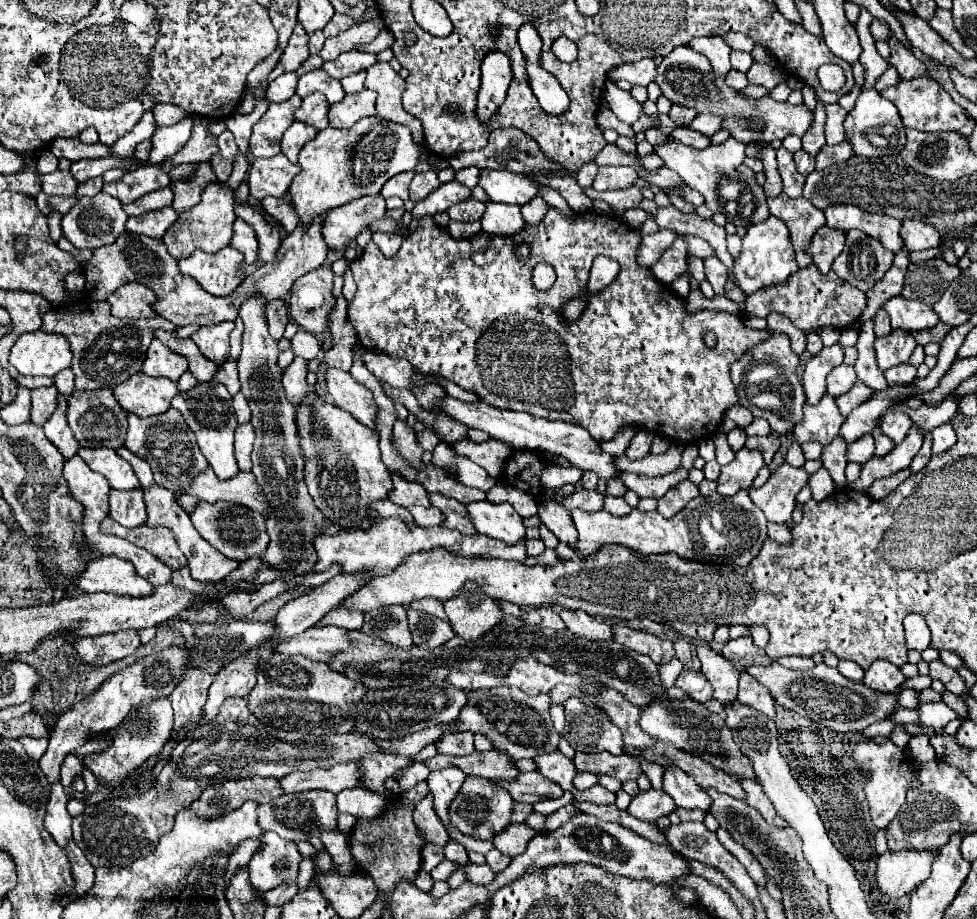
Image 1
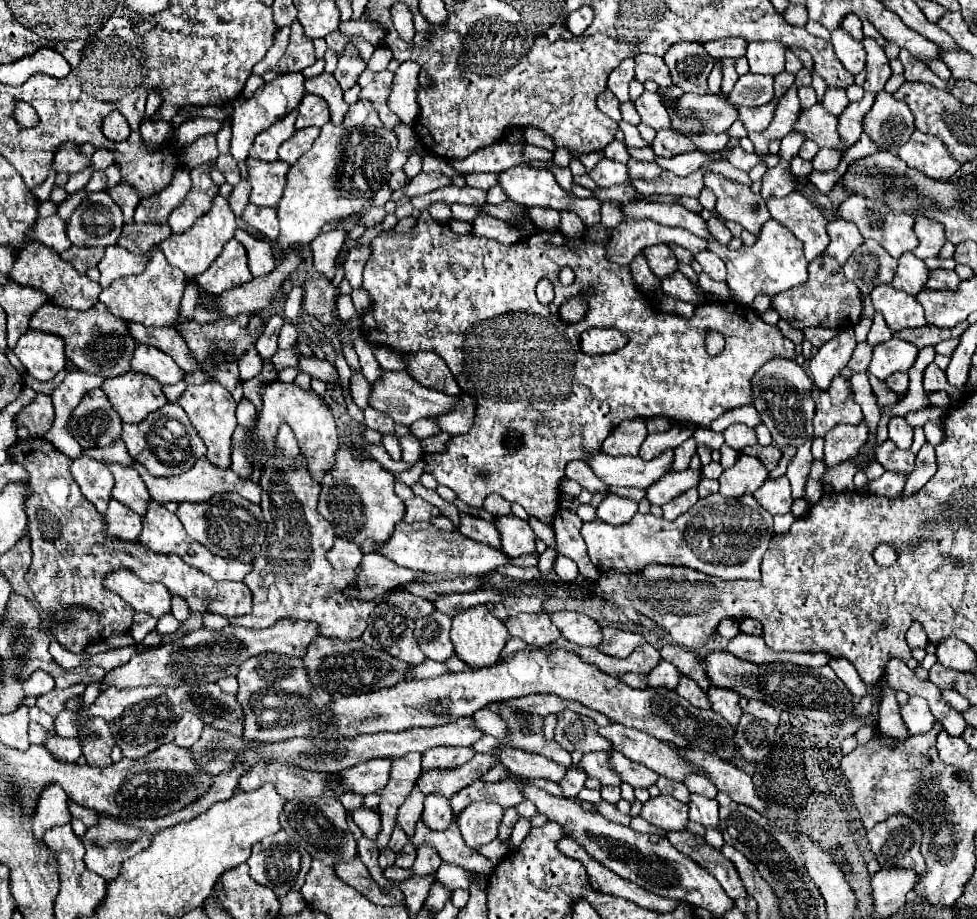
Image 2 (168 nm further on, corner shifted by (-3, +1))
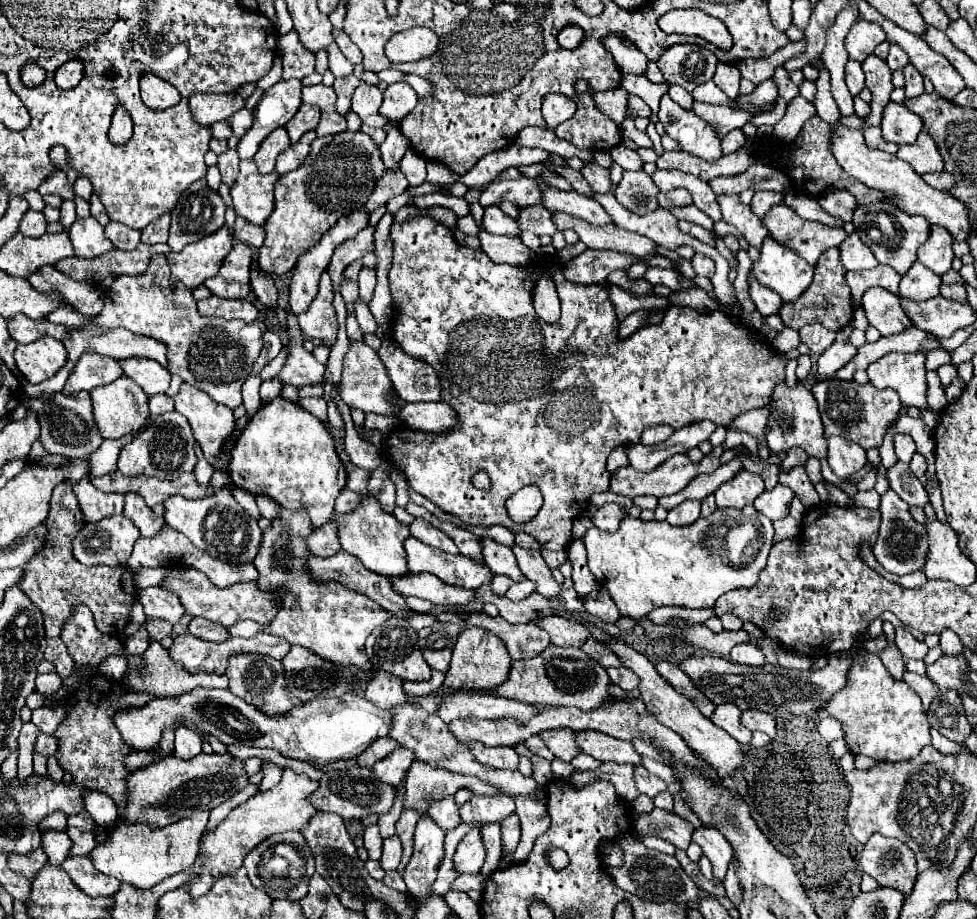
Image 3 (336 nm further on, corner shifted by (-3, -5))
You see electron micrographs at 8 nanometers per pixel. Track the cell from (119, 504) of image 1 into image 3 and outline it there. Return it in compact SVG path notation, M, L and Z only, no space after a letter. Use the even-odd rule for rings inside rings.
M124 515L106 517L100 523L86 523L72 539L74 559L92 565L126 565L136 539L138 527Z

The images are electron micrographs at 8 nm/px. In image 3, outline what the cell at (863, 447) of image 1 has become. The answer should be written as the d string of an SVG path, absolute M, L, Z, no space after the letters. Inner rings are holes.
M776 485L772 491L764 491L756 501L754 501L754 507L764 513L768 519L776 521L776 519L784 519L788 517L788 509L790 509L790 503L794 499L794 491L790 487L784 487L784 485Z

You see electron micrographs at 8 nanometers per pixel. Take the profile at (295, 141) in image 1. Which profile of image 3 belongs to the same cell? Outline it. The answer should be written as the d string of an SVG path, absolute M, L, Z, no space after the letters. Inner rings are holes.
M308 131L306 135L302 135L302 139L294 145L290 145L286 151L282 151L276 159L276 171L280 175L296 169L298 165L302 165L302 161L306 159L306 155L310 153L310 143L316 139L314 131Z

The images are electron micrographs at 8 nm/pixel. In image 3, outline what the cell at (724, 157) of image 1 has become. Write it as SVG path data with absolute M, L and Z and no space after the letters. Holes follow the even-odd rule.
M718 197L724 221L734 225L740 235L748 241L748 245L760 249L766 233L766 227L762 225L762 219L754 217L754 213L750 213L748 205L742 205L738 197Z

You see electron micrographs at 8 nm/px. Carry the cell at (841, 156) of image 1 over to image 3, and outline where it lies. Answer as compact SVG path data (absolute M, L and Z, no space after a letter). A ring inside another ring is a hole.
M866 127L864 129L864 137L866 137L866 143L872 149L880 149L880 151L886 151L886 153L896 153L896 149L898 149L896 143L888 143L888 141L882 139L880 127Z

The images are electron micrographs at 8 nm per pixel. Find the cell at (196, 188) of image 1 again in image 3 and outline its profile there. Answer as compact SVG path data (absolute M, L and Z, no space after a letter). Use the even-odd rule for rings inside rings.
M200 179L196 183L192 183L190 189L186 189L186 193L182 193L182 197L178 199L178 203L172 211L168 245L172 251L182 251L186 245L196 243L206 235L216 233L222 225L224 225L224 201L214 189L210 189L206 185L206 179Z

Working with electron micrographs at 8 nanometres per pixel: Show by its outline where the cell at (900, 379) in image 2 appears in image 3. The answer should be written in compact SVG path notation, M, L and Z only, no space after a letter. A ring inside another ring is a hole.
M830 379L816 383L812 387L814 399L818 401L818 409L824 421L824 435L832 437L844 437L854 443L858 443L862 449L872 449L880 447L886 431L896 423L900 415L900 401L898 393L892 389L874 389L874 385L858 385L856 381L840 381L840 379Z

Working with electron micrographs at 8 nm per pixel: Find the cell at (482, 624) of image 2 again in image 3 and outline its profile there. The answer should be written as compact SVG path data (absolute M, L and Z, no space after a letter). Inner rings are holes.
M464 629L456 641L452 663L444 679L444 687L490 693L508 679L510 667L512 667L512 659L506 653L502 641L498 641L498 637L494 637L492 633L482 633L482 629Z

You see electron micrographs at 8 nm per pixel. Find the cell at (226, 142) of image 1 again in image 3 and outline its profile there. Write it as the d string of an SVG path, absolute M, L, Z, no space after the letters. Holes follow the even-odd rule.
M228 149L226 153L218 155L218 169L222 173L222 183L226 183L228 187L232 187L238 177L238 165L240 165L240 159L234 149Z

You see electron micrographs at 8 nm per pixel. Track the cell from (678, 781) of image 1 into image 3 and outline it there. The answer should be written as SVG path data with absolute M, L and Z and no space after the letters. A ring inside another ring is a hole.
M710 827L696 829L694 841L702 847L704 855L710 859L714 877L718 881L724 881L726 871L728 871L728 865L730 865L730 861L734 857L734 851L732 851L730 843L722 837L722 833L718 833L716 829L710 829Z

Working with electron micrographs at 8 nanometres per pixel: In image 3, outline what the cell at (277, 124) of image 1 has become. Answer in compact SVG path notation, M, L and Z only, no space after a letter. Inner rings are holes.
M276 129L274 133L270 133L270 137L266 137L266 141L262 141L258 153L254 155L254 163L256 163L258 171L262 175L274 171L276 157L288 147L290 147L290 139L288 139L286 129Z

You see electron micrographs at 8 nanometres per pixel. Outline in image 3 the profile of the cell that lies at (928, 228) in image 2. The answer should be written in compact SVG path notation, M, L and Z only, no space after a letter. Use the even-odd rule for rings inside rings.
M932 225L926 245L918 249L918 261L936 275L944 275L950 269L952 259L954 259L954 251L952 251L950 233L938 225Z

